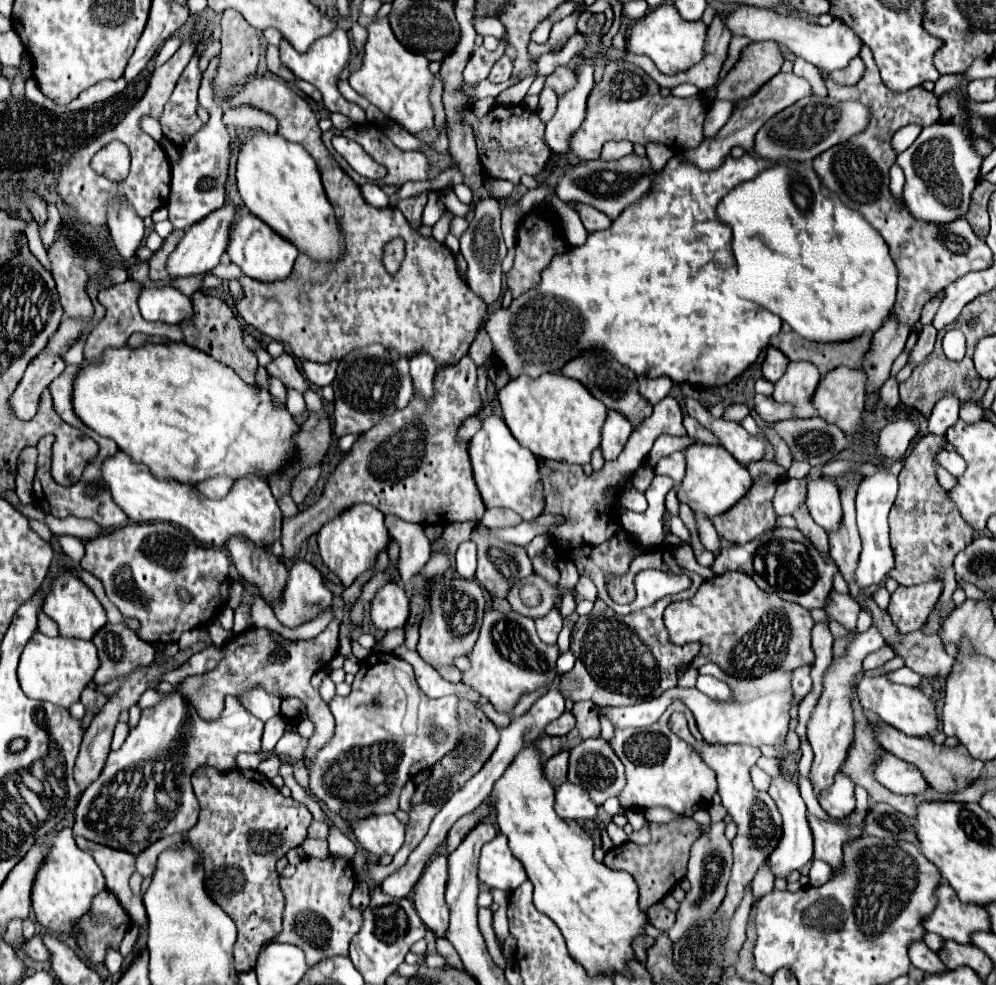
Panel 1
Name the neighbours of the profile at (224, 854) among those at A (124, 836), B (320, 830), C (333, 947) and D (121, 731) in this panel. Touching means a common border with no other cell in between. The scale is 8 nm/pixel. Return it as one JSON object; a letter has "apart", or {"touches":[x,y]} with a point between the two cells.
{"A":{"touches":[195,794]},"B":{"touches":[308,827]},"C":{"touches":[283,908]},"D":"apart"}

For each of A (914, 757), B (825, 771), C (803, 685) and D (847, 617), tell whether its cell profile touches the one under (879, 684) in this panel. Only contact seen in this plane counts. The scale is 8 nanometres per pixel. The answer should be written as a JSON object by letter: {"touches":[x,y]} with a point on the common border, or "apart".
{"A":{"touches":[902,731]},"B":{"touches":[857,681]},"C":"apart","D":"apart"}

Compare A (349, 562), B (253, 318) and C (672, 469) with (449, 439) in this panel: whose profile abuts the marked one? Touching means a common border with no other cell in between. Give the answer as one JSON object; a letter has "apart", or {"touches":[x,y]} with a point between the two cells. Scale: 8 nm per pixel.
{"A":{"touches":[349,508]},"B":{"touches":[453,364]},"C":"apart"}

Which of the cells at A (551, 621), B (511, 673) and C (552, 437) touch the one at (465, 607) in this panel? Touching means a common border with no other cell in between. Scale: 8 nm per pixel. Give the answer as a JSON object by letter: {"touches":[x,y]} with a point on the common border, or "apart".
{"A":"apart","B":{"touches":[478,634]},"C":"apart"}

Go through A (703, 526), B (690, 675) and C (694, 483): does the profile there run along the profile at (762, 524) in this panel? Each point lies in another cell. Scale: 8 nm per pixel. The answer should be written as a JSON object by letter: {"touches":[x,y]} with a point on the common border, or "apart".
{"A":{"touches":[716,530]},"B":"apart","C":{"touches":[736,503]}}

